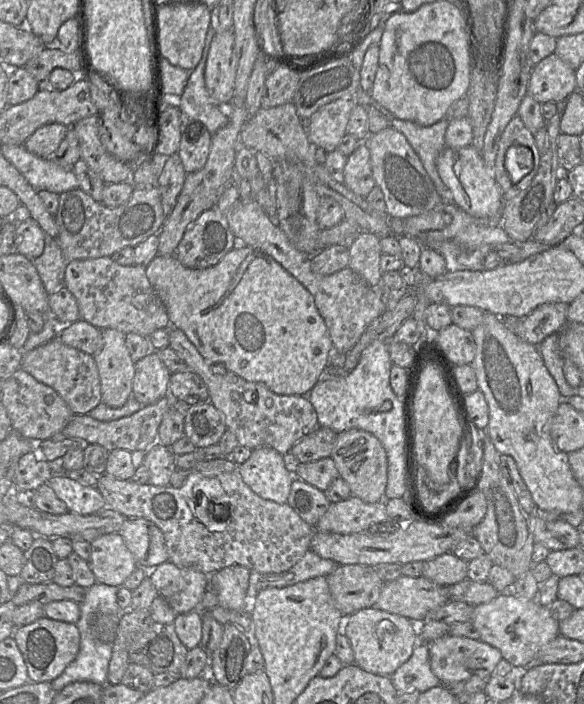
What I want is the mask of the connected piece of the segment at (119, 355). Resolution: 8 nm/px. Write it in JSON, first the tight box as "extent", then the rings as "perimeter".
{"extent":[92,328,135,408],"perimeter":[[[114,328],[101,330],[102,346],[92,355],[100,377],[101,402],[117,408],[132,396],[135,362],[126,346],[125,333]]]}

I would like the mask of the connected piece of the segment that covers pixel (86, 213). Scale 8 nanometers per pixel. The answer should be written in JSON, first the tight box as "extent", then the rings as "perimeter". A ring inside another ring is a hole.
{"extent":[55,186,166,262],"perimeter":[[[157,186],[134,188],[129,200],[115,208],[96,202],[91,196],[77,188],[59,195],[59,205],[55,215],[58,236],[55,239],[67,262],[110,257],[124,247],[134,248],[149,236],[158,234],[166,218]]]}

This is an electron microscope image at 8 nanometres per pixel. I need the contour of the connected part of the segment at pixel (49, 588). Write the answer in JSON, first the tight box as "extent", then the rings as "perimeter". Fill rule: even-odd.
{"extent":[11,582,86,606],"perimeter":[[[54,582],[48,584],[22,583],[17,592],[11,597],[16,606],[21,606],[33,601],[45,605],[52,601],[72,600],[80,603],[85,596],[86,589],[76,584],[70,587],[61,587]]]}

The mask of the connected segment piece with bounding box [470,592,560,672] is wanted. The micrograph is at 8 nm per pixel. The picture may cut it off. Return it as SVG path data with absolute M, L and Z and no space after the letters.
M502 592L490 602L475 606L470 622L478 630L480 640L497 648L516 672L528 669L541 647L560 635L559 621L551 615L548 607L512 592Z

